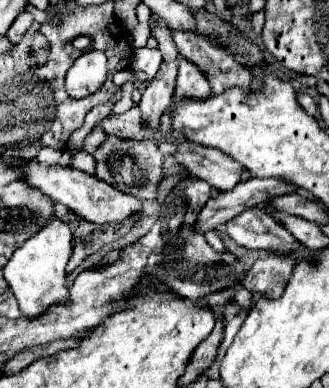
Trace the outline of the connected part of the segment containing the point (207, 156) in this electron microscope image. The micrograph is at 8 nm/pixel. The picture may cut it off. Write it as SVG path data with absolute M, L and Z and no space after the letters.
M177 142L175 160L189 170L191 176L207 180L217 190L231 190L239 182L243 164L231 160L215 148L203 148L195 142Z

